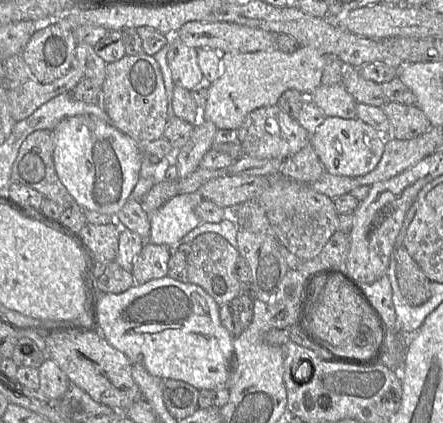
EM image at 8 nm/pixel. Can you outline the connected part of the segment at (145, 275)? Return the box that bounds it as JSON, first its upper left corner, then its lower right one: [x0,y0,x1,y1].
[132,242,172,285]

